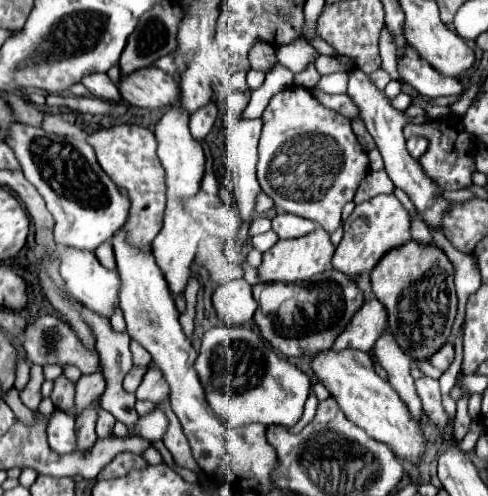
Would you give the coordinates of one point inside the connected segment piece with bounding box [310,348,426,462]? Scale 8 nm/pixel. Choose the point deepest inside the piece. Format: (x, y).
(367, 400)

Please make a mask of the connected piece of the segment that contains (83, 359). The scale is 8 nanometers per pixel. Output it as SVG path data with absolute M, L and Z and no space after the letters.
M40 316L34 320L34 324L28 324L26 330L22 332L22 348L26 350L26 358L32 362L32 364L74 364L82 370L82 374L92 374L96 370L100 370L100 364L98 364L98 354L94 352L94 356L90 356L86 352L86 348L82 348L80 340L76 340L74 336L74 330L62 320L62 318L56 318L56 316Z

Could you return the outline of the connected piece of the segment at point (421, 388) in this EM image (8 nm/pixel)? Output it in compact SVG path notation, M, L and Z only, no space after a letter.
M428 376L416 380L416 392L418 392L420 400L422 400L424 414L434 424L438 424L444 430L444 426L448 422L448 416L446 416L446 412L442 410L442 404L440 404L440 386L438 386L438 380L428 378Z

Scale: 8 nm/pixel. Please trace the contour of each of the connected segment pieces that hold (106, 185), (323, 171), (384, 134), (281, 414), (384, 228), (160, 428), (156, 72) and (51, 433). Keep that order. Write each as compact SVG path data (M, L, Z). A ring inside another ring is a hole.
M8 124L6 144L14 150L26 180L46 200L56 220L54 240L58 246L96 250L126 224L130 200L118 192L116 184L100 168L94 148L86 140L50 134L30 124Z
M290 86L276 96L262 114L262 136L258 144L258 182L274 200L276 210L318 222L334 232L340 212L368 172L366 150L352 132L352 122L320 104L308 88Z
M352 70L352 72L350 72L348 96L358 104L358 108L360 108L360 118L364 120L368 132L370 132L372 138L374 138L374 142L376 142L376 146L378 146L382 158L384 158L384 170L388 172L388 176L390 176L390 180L394 182L394 186L396 186L396 188L402 188L402 190L410 196L410 200L414 202L414 206L416 206L420 218L422 218L426 224L440 228L442 216L444 216L444 212L448 210L450 204L440 198L440 188L438 188L432 180L426 180L426 174L422 172L418 160L414 160L414 158L408 154L408 150L406 150L406 138L402 136L402 126L404 126L406 122L420 124L420 122L424 120L424 116L408 118L406 114L394 110L394 108L390 106L388 96L386 96L382 90L378 90L378 88L370 82L368 74L364 74L364 72L360 72L360 70Z
M220 324L210 328L202 338L200 356L194 364L208 404L230 426L260 422L264 426L292 426L300 420L304 402L310 396L310 378L274 352L268 342L248 326Z
M394 194L374 196L354 208L354 212L344 220L344 236L336 246L332 258L332 268L348 276L370 272L378 260L392 248L398 248L410 240L410 216Z
M154 406L154 410L148 416L142 416L136 424L136 432L154 442L154 440L164 440L164 434L168 430L168 416L164 414L164 410L160 406Z
M156 66L126 76L126 80L120 80L118 88L122 98L138 108L168 108L180 98L180 86L174 76Z
M54 410L46 432L50 448L58 454L70 454L76 450L76 420L70 414Z

